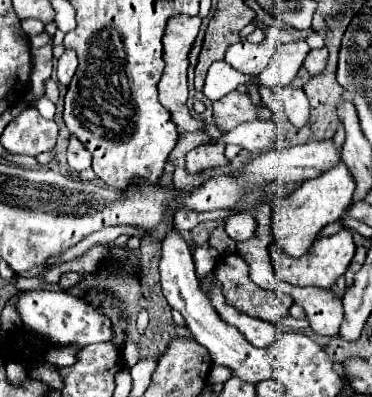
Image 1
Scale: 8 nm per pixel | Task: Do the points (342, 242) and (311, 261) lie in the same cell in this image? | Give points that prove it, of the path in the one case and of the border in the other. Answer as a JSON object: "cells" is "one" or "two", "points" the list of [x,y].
{"cells":"one","points":[[331,252],[323,261]]}

